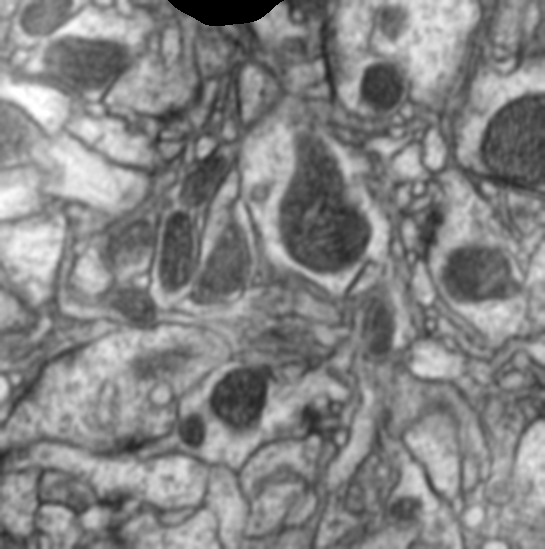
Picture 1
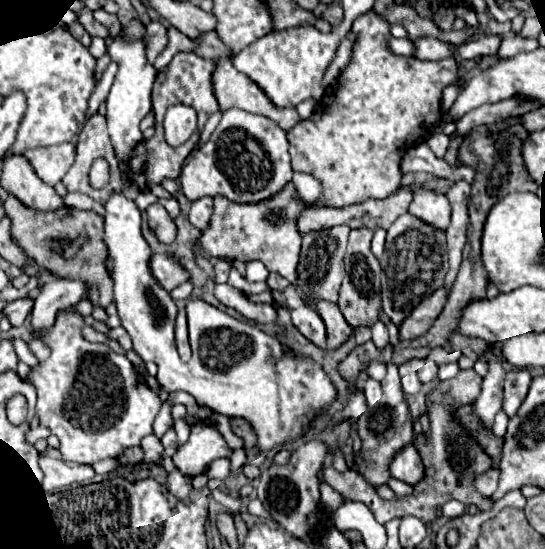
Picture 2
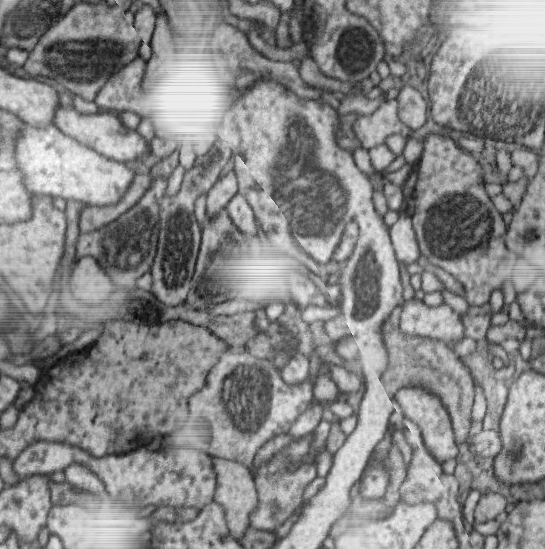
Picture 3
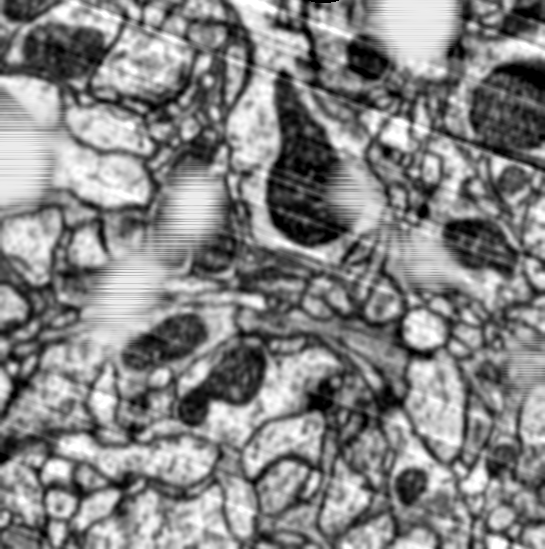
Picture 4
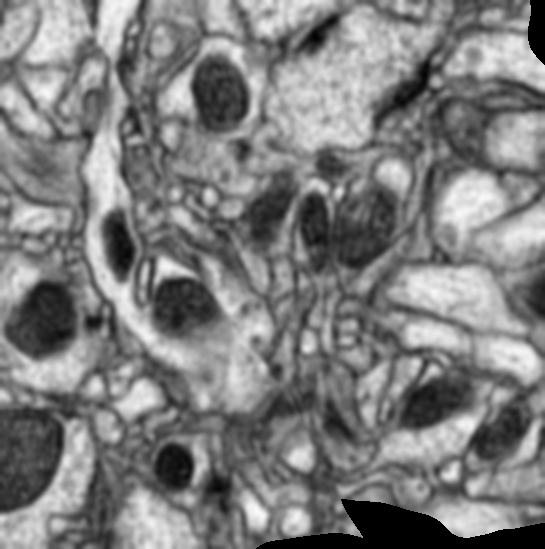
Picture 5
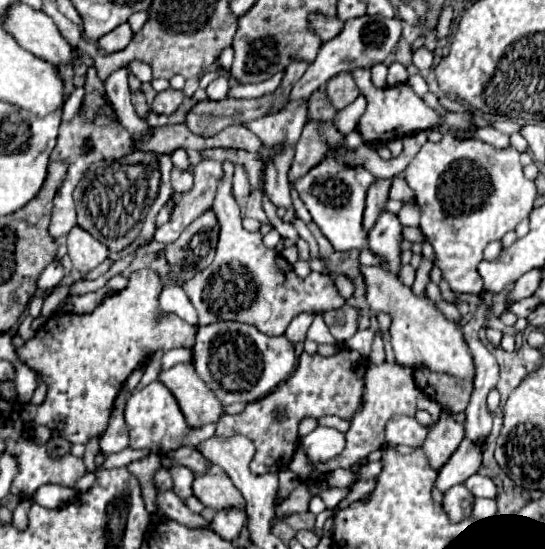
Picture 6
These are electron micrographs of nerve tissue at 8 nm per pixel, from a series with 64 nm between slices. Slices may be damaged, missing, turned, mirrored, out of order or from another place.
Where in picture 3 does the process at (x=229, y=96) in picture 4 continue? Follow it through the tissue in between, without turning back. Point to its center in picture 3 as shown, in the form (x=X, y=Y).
(x=237, y=63)

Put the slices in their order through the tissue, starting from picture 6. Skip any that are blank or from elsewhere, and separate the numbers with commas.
6, 2, 5, 3, 1, 4

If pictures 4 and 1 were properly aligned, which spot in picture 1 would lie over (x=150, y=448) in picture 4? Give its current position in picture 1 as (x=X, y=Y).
(x=148, y=465)

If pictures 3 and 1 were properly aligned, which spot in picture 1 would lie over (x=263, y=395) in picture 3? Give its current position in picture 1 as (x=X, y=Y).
(x=255, y=403)

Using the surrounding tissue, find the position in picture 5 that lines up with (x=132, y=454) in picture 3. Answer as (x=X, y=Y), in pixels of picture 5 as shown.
(x=319, y=22)

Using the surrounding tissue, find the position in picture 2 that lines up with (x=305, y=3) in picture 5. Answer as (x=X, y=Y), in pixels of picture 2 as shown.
(x=311, y=62)

